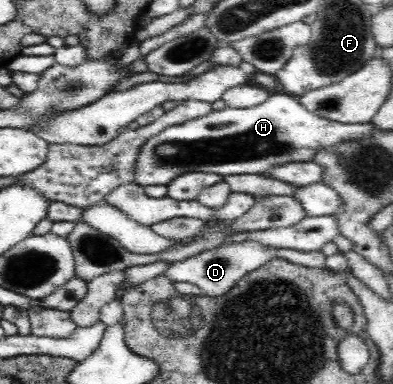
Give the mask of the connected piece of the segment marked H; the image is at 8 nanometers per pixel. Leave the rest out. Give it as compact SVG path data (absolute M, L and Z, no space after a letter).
M283 93L271 94L262 105L253 108L232 109L227 107L222 111L213 111L203 117L186 121L181 125L171 125L163 129L159 135L147 139L137 155L135 169L135 182L139 185L167 185L175 177L183 173L202 172L215 173L219 176L239 176L248 174L261 174L273 167L286 165L292 162L314 161L315 153L323 147L337 145L341 141L355 141L365 138L377 131L377 126L369 124L344 124L319 117L303 105L295 97Z

